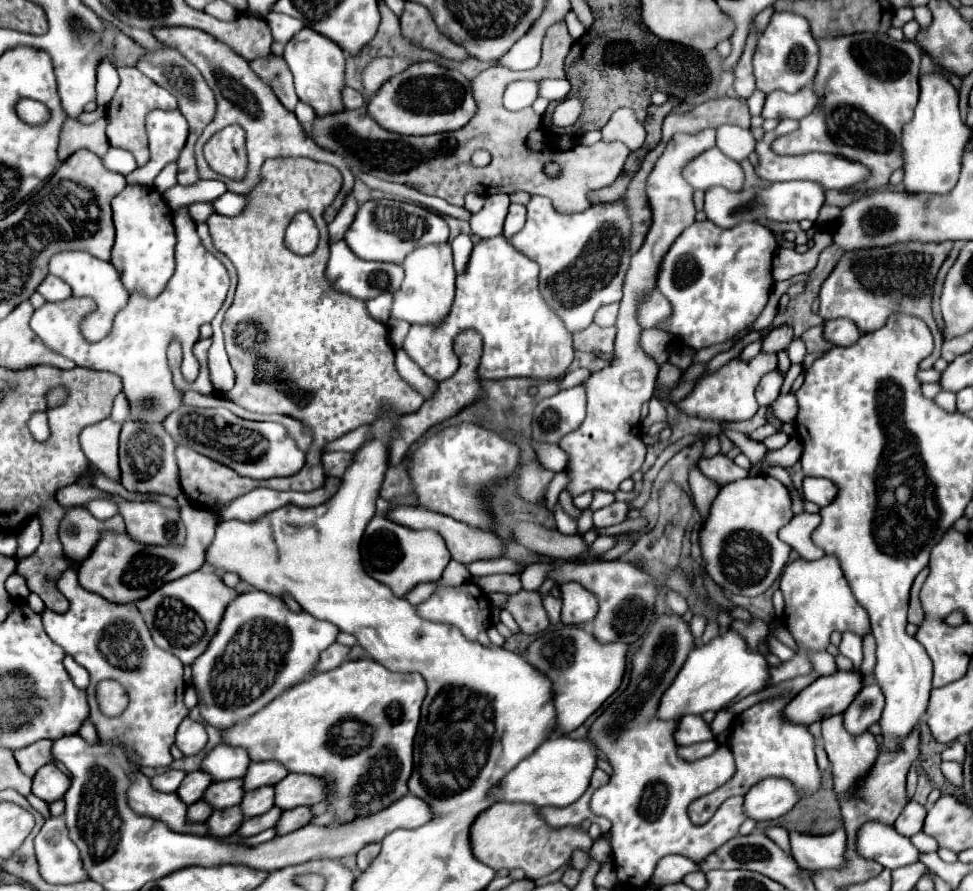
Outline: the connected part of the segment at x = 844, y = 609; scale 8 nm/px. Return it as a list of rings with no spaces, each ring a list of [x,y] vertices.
[[[824,556],[814,562],[806,562],[802,558],[790,562],[782,572],[780,590],[784,594],[784,624],[798,644],[798,654],[782,666],[770,668],[770,682],[766,688],[794,676],[808,676],[814,670],[810,654],[824,652],[834,630],[854,632],[858,636],[864,636],[870,630],[868,612],[856,602],[834,556]]]

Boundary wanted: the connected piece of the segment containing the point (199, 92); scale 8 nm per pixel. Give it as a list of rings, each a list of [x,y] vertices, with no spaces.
[[[166,48],[166,50],[158,50],[158,52],[148,52],[146,58],[142,58],[136,68],[150,76],[158,86],[170,90],[176,100],[178,100],[178,110],[184,114],[184,118],[188,120],[190,126],[190,134],[186,140],[186,146],[178,158],[178,184],[194,184],[196,182],[196,162],[194,162],[194,144],[198,140],[198,136],[202,134],[202,130],[210,124],[210,120],[214,118],[216,112],[216,98],[210,90],[210,86],[206,84],[206,80],[202,78],[202,74],[198,72],[196,66],[192,66],[180,52],[176,52],[174,48]]]

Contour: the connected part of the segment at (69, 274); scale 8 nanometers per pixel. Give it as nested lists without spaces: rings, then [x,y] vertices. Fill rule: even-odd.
[[[60,252],[50,260],[50,274],[58,276],[72,288],[72,296],[88,296],[96,302],[96,310],[86,316],[80,325],[82,334],[89,342],[98,342],[106,337],[114,322],[114,316],[128,304],[128,292],[120,282],[120,274],[110,262],[98,260],[88,252]]]

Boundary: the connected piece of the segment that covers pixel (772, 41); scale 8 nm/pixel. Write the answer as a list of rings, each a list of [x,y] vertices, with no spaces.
[[[778,12],[770,18],[754,52],[756,88],[766,94],[774,90],[798,92],[800,88],[804,88],[814,80],[814,72],[818,70],[818,58],[820,58],[820,52],[818,52],[816,40],[812,38],[810,24],[798,14]]]

